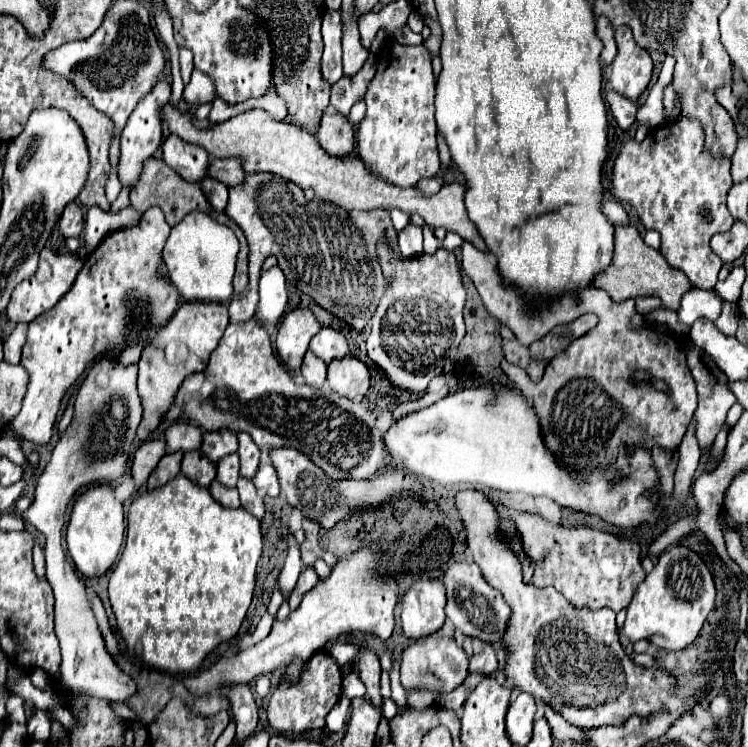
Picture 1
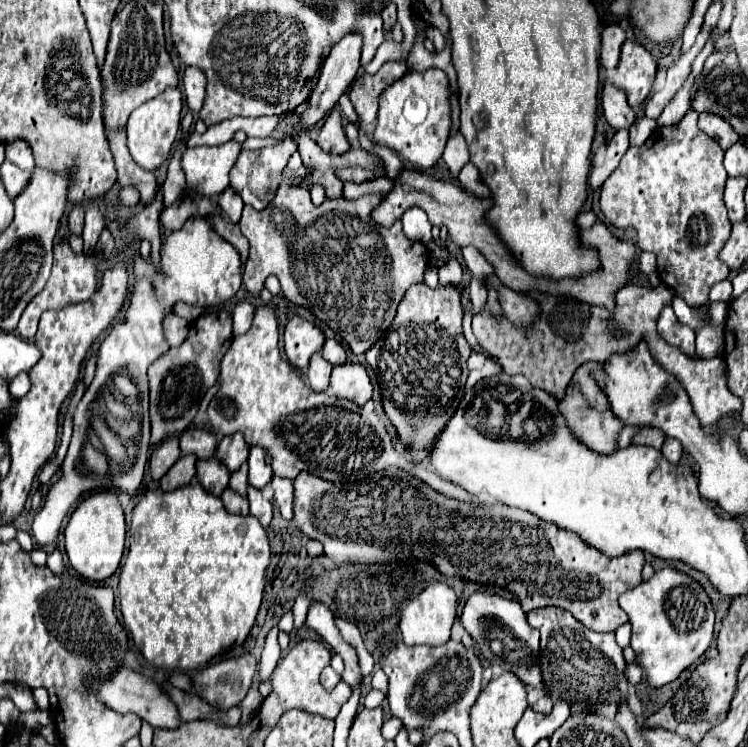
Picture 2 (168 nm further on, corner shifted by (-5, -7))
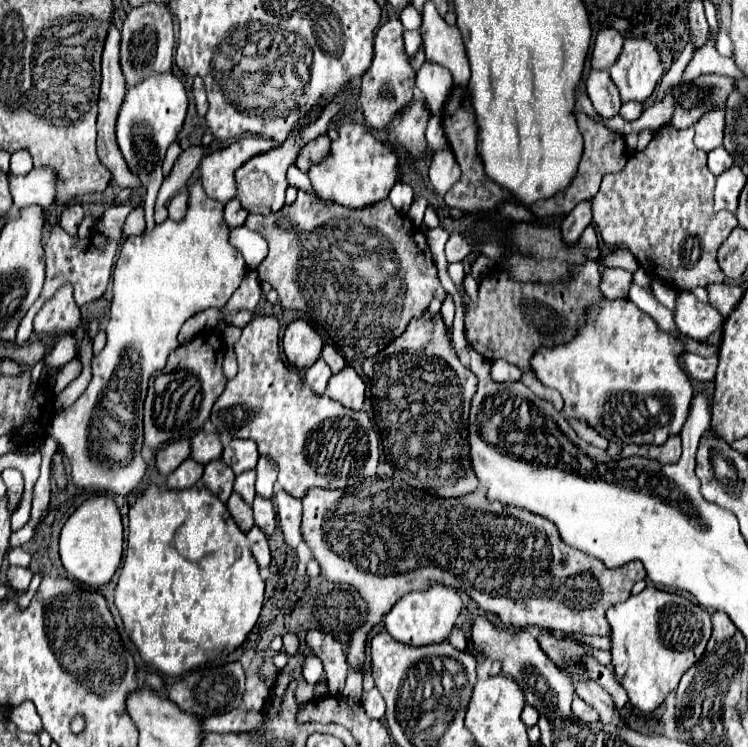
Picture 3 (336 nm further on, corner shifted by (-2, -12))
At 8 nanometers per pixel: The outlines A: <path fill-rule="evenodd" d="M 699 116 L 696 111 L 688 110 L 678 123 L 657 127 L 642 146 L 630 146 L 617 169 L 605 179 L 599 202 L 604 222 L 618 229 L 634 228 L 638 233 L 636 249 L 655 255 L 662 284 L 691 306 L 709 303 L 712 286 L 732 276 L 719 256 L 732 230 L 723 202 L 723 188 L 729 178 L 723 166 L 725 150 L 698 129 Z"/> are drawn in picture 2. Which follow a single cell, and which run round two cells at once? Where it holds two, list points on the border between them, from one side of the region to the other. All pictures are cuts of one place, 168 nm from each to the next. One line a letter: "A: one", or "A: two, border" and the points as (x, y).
A: one

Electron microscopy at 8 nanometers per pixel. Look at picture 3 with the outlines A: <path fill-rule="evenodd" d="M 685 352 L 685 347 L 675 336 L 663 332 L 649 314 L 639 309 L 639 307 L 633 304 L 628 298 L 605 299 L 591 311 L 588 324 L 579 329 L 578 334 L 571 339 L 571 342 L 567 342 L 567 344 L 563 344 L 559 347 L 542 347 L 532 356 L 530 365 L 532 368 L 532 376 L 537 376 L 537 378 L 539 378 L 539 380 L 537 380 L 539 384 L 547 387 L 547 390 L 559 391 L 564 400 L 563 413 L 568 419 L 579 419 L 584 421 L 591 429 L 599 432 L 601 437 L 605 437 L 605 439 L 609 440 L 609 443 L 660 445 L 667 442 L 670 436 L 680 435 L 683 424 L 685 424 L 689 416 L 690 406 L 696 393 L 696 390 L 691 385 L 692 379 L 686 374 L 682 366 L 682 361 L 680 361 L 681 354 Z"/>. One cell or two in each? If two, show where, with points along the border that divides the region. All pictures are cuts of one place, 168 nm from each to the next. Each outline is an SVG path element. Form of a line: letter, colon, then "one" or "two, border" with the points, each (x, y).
A: one

